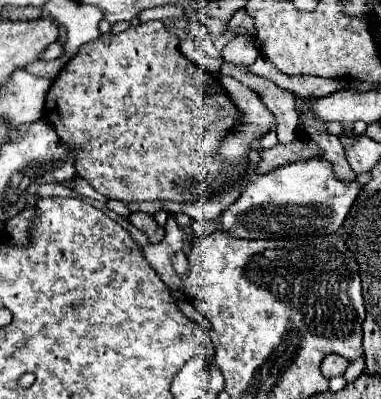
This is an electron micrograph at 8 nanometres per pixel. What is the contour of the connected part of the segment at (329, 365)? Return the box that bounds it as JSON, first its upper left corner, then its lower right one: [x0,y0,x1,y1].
[322,354,348,378]

